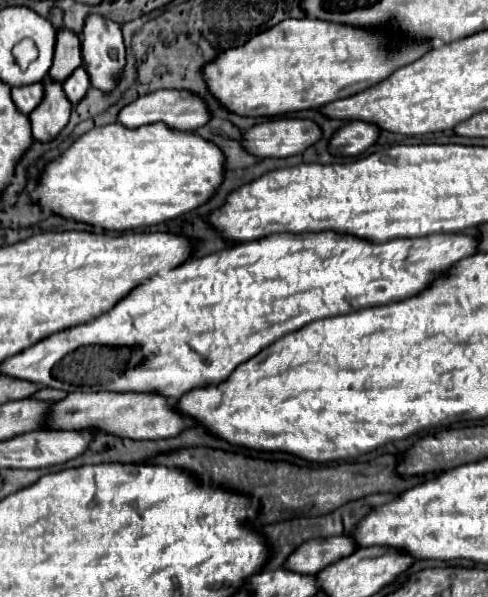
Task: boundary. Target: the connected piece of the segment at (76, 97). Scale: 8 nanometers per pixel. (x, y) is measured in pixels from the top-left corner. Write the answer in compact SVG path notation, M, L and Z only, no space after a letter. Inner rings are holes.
M81 65L79 69L75 69L75 73L71 73L71 77L67 77L67 81L63 83L63 89L69 97L71 103L77 103L85 97L87 89L89 89L91 81L89 81L89 73L85 71L85 67Z

